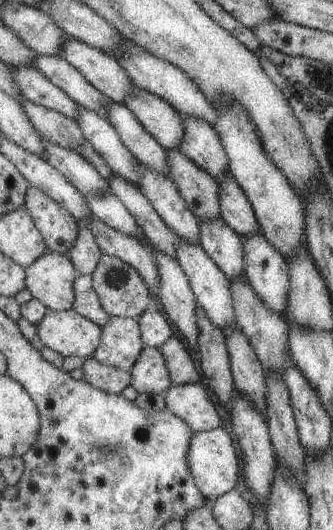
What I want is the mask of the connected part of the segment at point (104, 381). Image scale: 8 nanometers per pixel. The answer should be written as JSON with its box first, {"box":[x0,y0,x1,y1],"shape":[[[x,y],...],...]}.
{"box":[82,357,132,394],"shape":[[[88,357],[83,363],[82,369],[82,378],[86,382],[90,382],[106,392],[120,394],[126,386],[130,386],[132,383],[131,371],[102,364],[94,357]]]}

